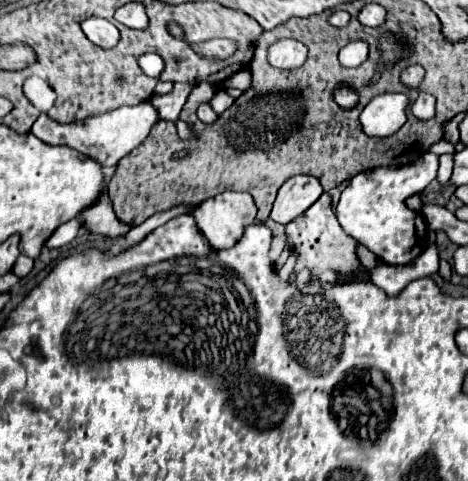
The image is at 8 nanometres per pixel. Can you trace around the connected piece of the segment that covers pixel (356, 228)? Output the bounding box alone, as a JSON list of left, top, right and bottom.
[336,152,438,264]

